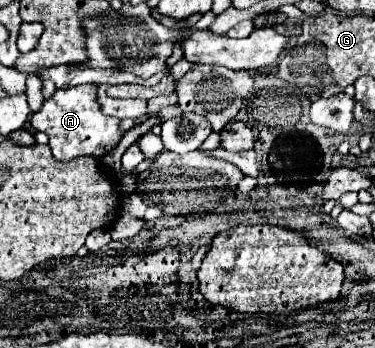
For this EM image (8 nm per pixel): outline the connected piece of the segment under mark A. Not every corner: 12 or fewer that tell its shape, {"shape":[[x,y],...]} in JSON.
{"shape":[[97,85],[57,89],[31,115],[57,161],[105,157],[125,135]]}

